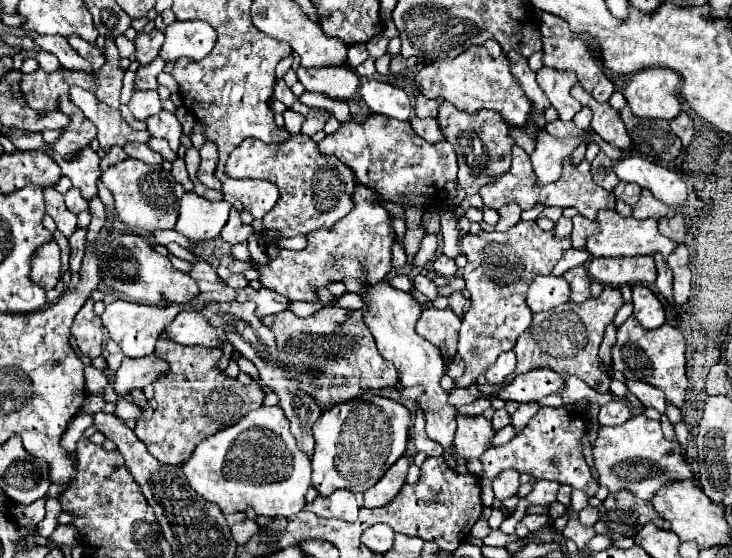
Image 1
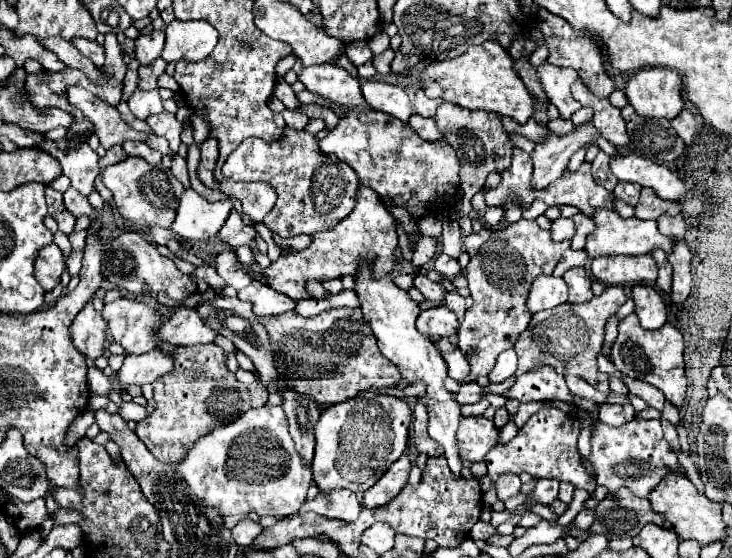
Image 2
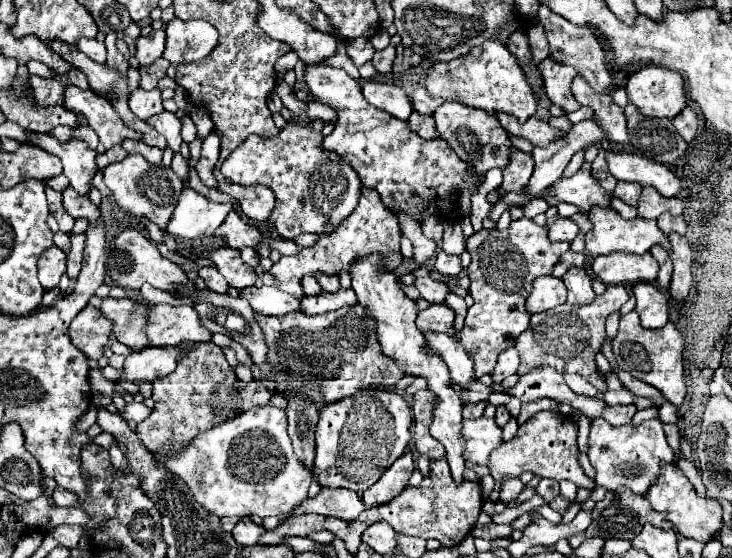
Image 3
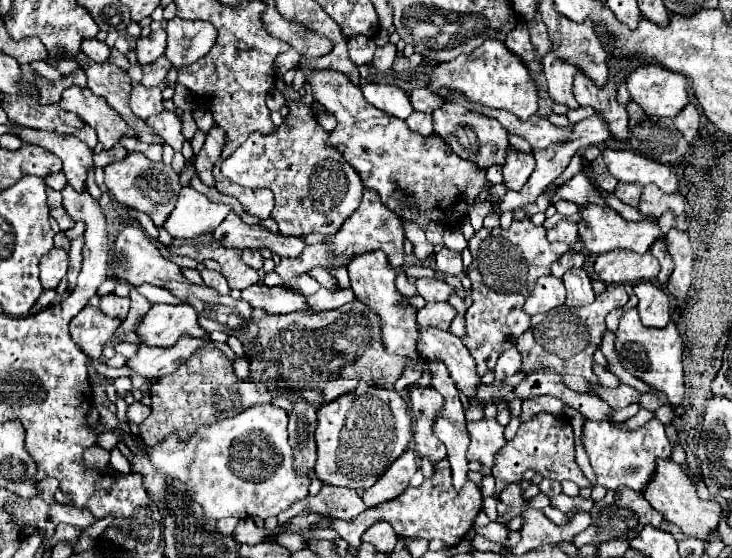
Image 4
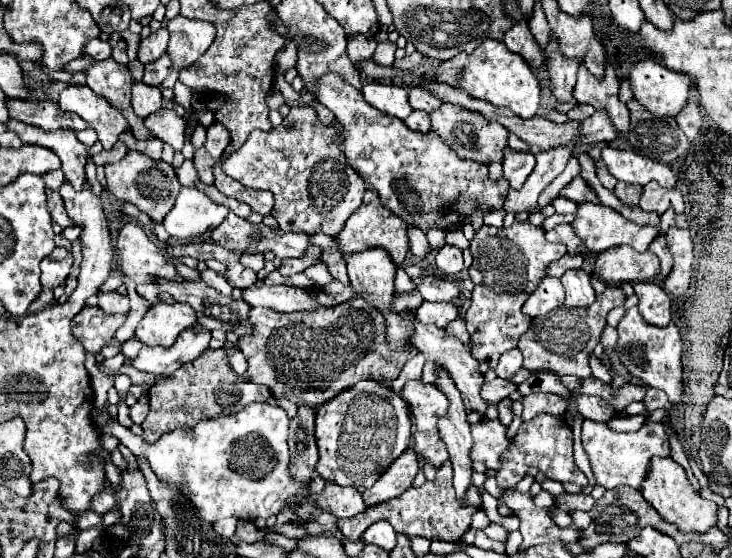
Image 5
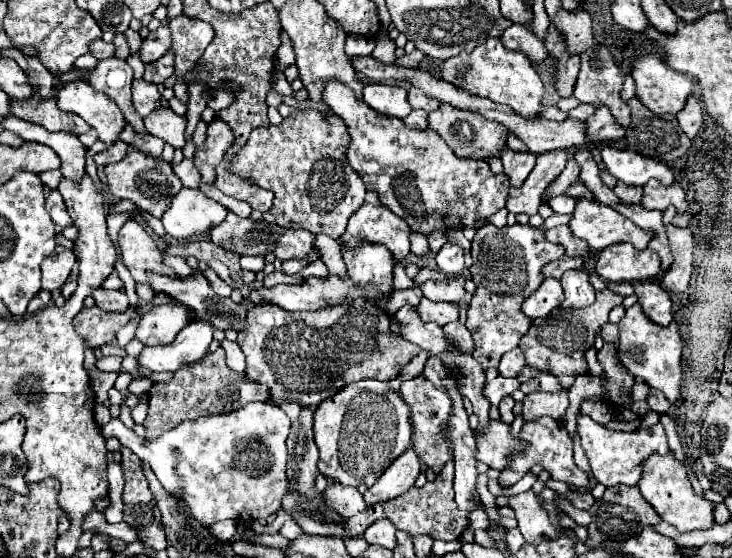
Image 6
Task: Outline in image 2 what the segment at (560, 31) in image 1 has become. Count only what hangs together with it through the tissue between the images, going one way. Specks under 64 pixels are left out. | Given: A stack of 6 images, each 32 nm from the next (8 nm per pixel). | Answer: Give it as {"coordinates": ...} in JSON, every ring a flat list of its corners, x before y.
{"coordinates":[[538,10,538,24,544,34,544,42,548,46,546,62,554,66,562,66,562,68,574,68,590,92,594,92,600,98,608,98,614,90,614,82,604,70,604,58,602,58,600,48,594,44,594,40,588,38,584,32,574,30,564,18,550,14,548,10]]}

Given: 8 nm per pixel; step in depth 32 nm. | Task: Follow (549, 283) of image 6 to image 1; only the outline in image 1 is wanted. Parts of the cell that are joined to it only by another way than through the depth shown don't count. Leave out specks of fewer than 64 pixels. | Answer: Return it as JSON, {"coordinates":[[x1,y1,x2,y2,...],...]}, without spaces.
{"coordinates":[[536,276,534,282,528,288,526,294,526,304,532,312,542,312,556,308,558,304,568,302,570,298,570,286,568,282,560,276]]}

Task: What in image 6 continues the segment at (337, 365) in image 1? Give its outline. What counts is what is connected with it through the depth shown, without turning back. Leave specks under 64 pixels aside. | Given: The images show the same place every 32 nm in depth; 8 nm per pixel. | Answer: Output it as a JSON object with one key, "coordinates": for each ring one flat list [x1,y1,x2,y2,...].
{"coordinates":[[352,300,316,312,284,312,276,306,252,308,246,316,246,330,238,334,238,346,246,356,246,378,266,384,274,404,288,400,304,408,316,408,320,402,334,396,336,390,358,380,392,380,420,352,420,348,408,340,392,338,388,324,390,320,386,312,370,304,370,300]]}

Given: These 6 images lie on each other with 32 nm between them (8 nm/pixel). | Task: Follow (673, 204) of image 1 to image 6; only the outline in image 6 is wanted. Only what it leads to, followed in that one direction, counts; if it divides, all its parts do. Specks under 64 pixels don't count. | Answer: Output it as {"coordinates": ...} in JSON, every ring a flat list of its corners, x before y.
{"coordinates":[[604,146,602,160,614,178,630,186,644,186,650,178,656,178,662,184,674,182,674,174,666,164,640,156,632,150,618,150,618,148]]}

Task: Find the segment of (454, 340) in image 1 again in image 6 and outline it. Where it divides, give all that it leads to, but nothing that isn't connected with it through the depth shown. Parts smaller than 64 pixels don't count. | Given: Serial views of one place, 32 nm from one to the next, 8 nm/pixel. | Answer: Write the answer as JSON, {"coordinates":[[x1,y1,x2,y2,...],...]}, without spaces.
{"coordinates":[[422,298,418,304,418,314,424,322,436,322,438,326,446,326,448,322,458,320,458,306,446,304,446,302,430,302,428,298]]}

